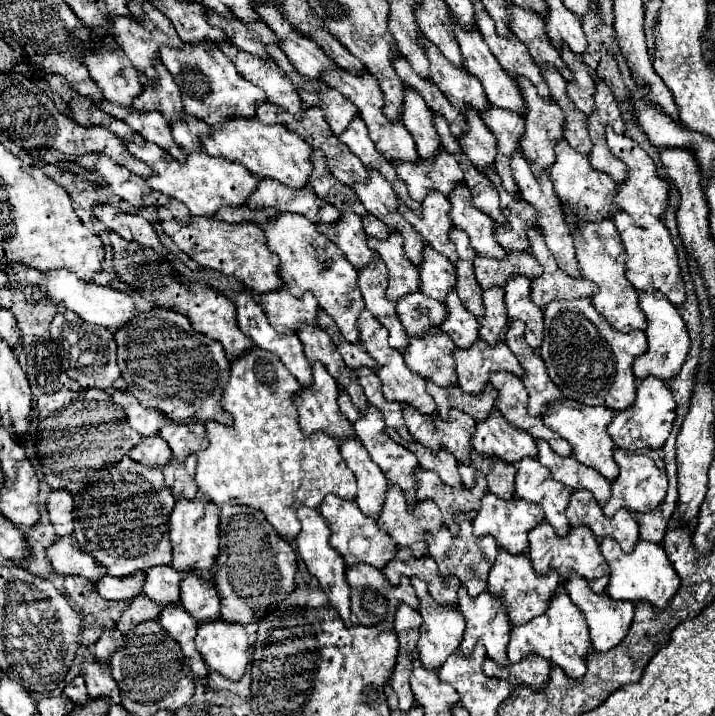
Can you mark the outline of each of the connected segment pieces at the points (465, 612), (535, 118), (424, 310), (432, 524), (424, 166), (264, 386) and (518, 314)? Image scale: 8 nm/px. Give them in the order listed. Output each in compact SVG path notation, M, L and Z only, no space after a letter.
M460 588L458 598L460 598L458 610L462 612L462 616L466 620L466 632L464 632L464 640L460 644L460 652L464 656L470 656L474 646L476 646L476 642L480 640L486 646L486 654L488 654L490 660L494 660L496 664L506 664L508 662L506 644L510 642L510 622L508 622L504 604L496 596L492 596L490 592L482 592L476 598L472 598L472 596L468 596L466 588Z
M516 78L516 82L518 82L520 90L522 90L522 96L524 96L526 108L528 108L528 112L524 116L524 120L526 120L526 132L524 132L524 136L520 140L522 152L530 160L534 172L538 172L538 176L540 176L540 174L544 174L544 172L550 170L550 164L554 164L554 144L558 144L558 140L564 138L564 122L566 122L564 120L564 112L560 110L558 104L542 100L538 96L536 88L530 84L530 80Z
M422 292L398 300L396 312L410 338L426 336L430 328L440 328L442 320L446 320L446 306Z
M388 486L388 494L386 494L386 504L378 516L378 528L382 532L386 532L398 546L402 548L410 548L414 552L416 558L428 556L428 544L426 544L426 534L436 534L440 526L444 526L444 518L442 512L436 508L434 502L426 500L426 502L418 502L416 512L408 512L406 510L406 502L404 502L404 494L398 486Z
M444 150L438 152L434 162L420 160L418 164L398 162L394 164L398 176L406 182L410 198L422 204L422 196L430 192L430 188L438 188L444 196L454 190L454 184L464 184L464 176L456 158Z
M252 348L252 352L240 356L232 362L230 382L222 394L222 408L234 418L234 426L222 426L218 422L206 422L206 434L210 446L204 452L198 452L198 468L196 482L204 500L222 504L244 504L254 510L264 512L266 520L274 526L280 538L292 542L300 532L300 520L296 516L296 508L308 506L318 508L328 494L336 494L344 500L354 500L356 496L356 478L348 466L342 464L340 442L330 438L328 434L320 436L304 436L298 426L298 412L294 412L294 404L290 404L290 396L298 392L298 380L282 366L278 356Z
M526 276L512 278L506 284L504 294L508 316L512 320L522 320L526 324L526 344L538 350L544 338L544 314L530 300L530 280Z

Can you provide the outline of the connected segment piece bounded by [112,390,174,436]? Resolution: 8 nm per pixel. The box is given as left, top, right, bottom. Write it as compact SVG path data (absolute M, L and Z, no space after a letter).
M116 390L112 394L112 400L124 408L128 424L136 432L140 432L142 436L156 436L166 424L172 424L174 422L174 420L166 418L164 414L160 414L156 410L148 410L148 408L140 406L140 402L130 392Z

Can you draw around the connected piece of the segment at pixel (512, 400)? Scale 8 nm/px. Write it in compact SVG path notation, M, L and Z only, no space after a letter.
M492 372L490 382L500 394L498 410L502 412L502 416L506 416L506 420L510 420L510 424L514 424L516 428L528 432L530 436L542 438L546 442L560 438L556 432L552 432L550 428L546 428L542 424L542 418L528 414L528 392L520 378L516 378L508 372Z

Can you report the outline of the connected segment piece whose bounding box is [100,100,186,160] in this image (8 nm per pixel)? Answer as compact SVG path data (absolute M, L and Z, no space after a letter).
M108 100L100 102L100 110L126 122L132 130L140 132L148 142L154 142L160 148L164 148L166 152L170 152L170 156L174 156L174 160L186 160L186 154L178 148L178 144L174 144L174 138L170 136L170 124L166 122L166 118L160 112L144 114L138 110L122 108L122 106L112 104Z

